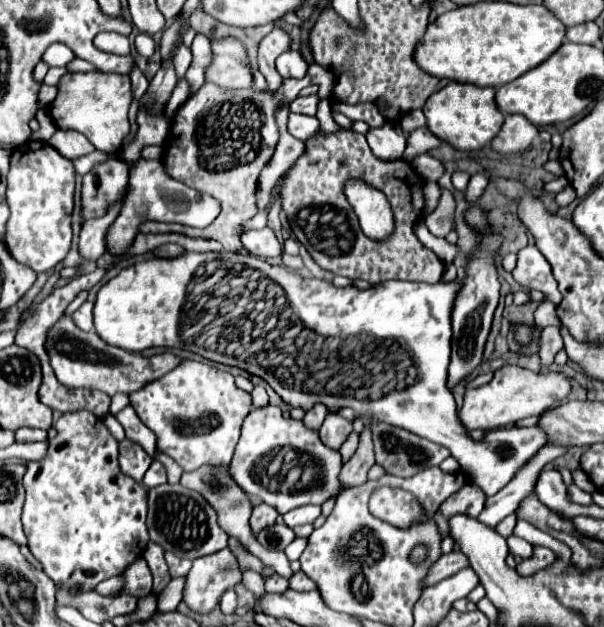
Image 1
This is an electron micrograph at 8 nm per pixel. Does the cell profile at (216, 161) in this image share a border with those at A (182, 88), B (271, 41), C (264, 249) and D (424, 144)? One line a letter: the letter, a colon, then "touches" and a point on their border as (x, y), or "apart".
A: touches (178, 109)
B: touches (271, 92)
C: touches (240, 239)
D: apart

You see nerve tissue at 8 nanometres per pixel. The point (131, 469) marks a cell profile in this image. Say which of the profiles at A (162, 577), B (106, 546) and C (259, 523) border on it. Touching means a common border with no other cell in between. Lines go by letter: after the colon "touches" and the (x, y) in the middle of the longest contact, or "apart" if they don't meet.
A: apart
B: touches (121, 469)
C: apart

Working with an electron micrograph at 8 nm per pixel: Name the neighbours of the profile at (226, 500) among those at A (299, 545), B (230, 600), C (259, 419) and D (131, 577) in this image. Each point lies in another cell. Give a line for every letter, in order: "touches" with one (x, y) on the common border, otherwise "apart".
A: touches (286, 555)
B: apart
C: touches (238, 485)
D: apart

